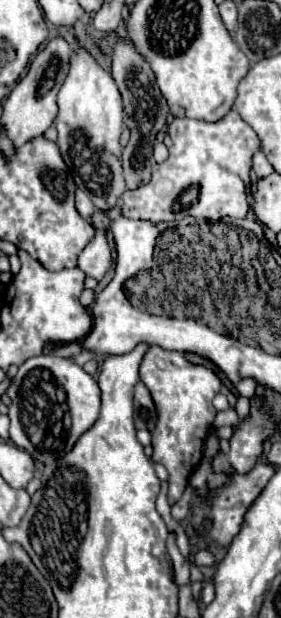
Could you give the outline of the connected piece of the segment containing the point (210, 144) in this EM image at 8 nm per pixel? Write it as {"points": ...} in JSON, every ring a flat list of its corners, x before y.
{"points":[[231,109,215,123,175,117,169,125,173,147,169,157,153,167,153,177,143,189,123,193,123,215,149,221,179,221,187,215,219,221,223,217,247,217,249,183,255,151,261,151,259,137]]}

